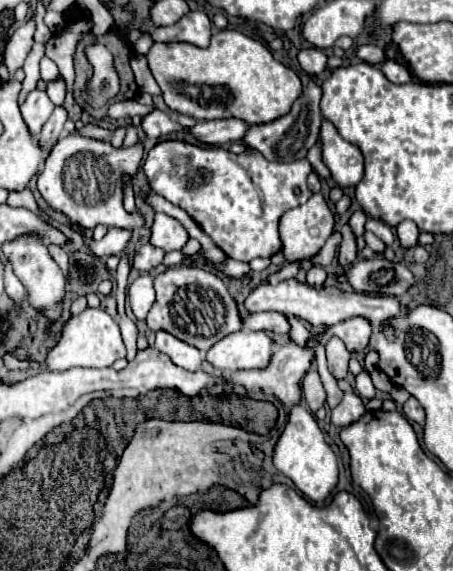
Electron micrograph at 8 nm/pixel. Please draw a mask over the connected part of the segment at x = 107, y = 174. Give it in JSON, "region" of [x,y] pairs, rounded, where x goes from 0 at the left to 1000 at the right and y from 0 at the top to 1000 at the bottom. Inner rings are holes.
{"region":[[[152,235],[135,245],[126,245],[126,252],[117,256],[117,266],[108,266],[108,273],[99,277],[99,294],[82,312],[82,329],[95,343],[95,350],[126,371],[143,375],[161,392],[205,403],[214,392],[227,392],[236,399],[254,396],[254,399],[280,399],[294,403],[302,396],[316,396],[316,378],[311,375],[280,375],[272,368],[272,329],[267,329],[267,301],[280,301],[285,308],[298,308],[298,301],[307,298],[316,280],[316,256],[298,252],[285,259],[249,259],[241,249],[223,249],[223,245],[205,245],[205,242],[188,242],[179,235]]]}

